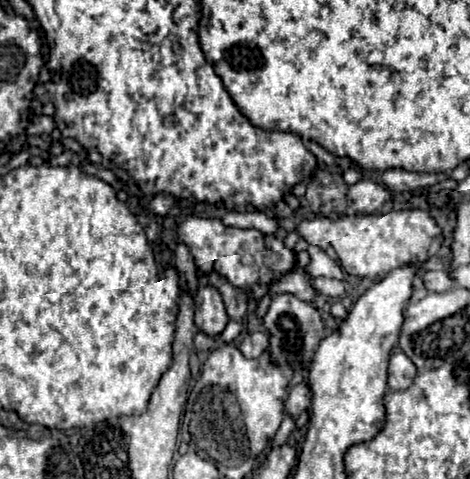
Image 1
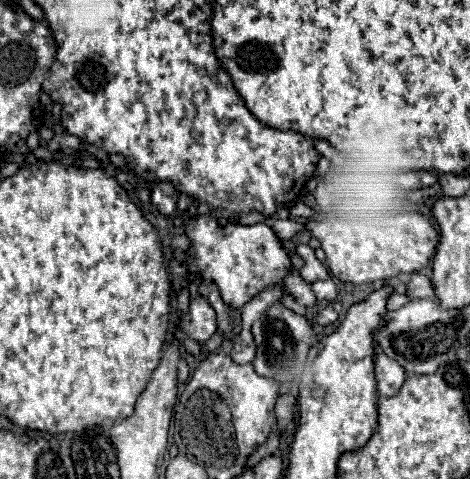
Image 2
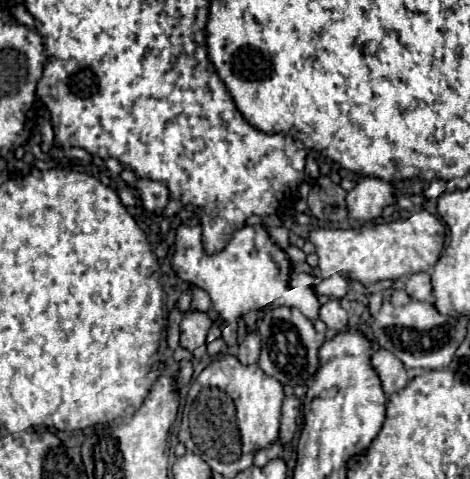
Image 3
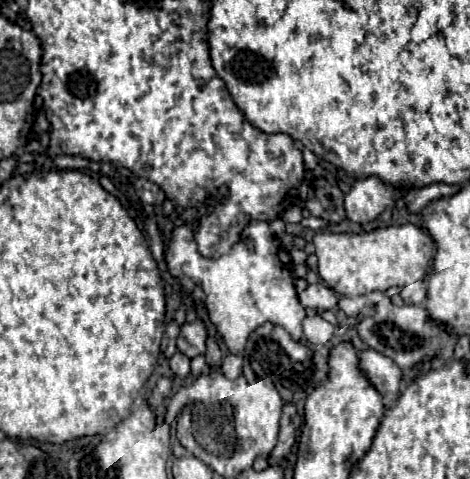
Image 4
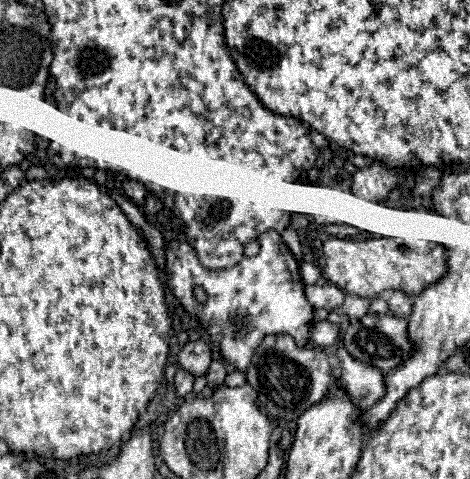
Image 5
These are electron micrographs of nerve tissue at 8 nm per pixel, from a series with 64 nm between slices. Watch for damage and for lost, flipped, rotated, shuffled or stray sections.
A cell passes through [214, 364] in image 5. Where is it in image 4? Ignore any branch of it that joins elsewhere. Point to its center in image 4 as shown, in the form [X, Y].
[214, 356]

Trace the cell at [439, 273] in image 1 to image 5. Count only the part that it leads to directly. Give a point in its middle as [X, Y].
[401, 304]

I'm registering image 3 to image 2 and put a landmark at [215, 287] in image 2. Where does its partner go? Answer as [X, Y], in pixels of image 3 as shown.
[207, 292]

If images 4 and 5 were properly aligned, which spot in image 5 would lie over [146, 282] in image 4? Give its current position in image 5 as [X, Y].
[150, 296]

